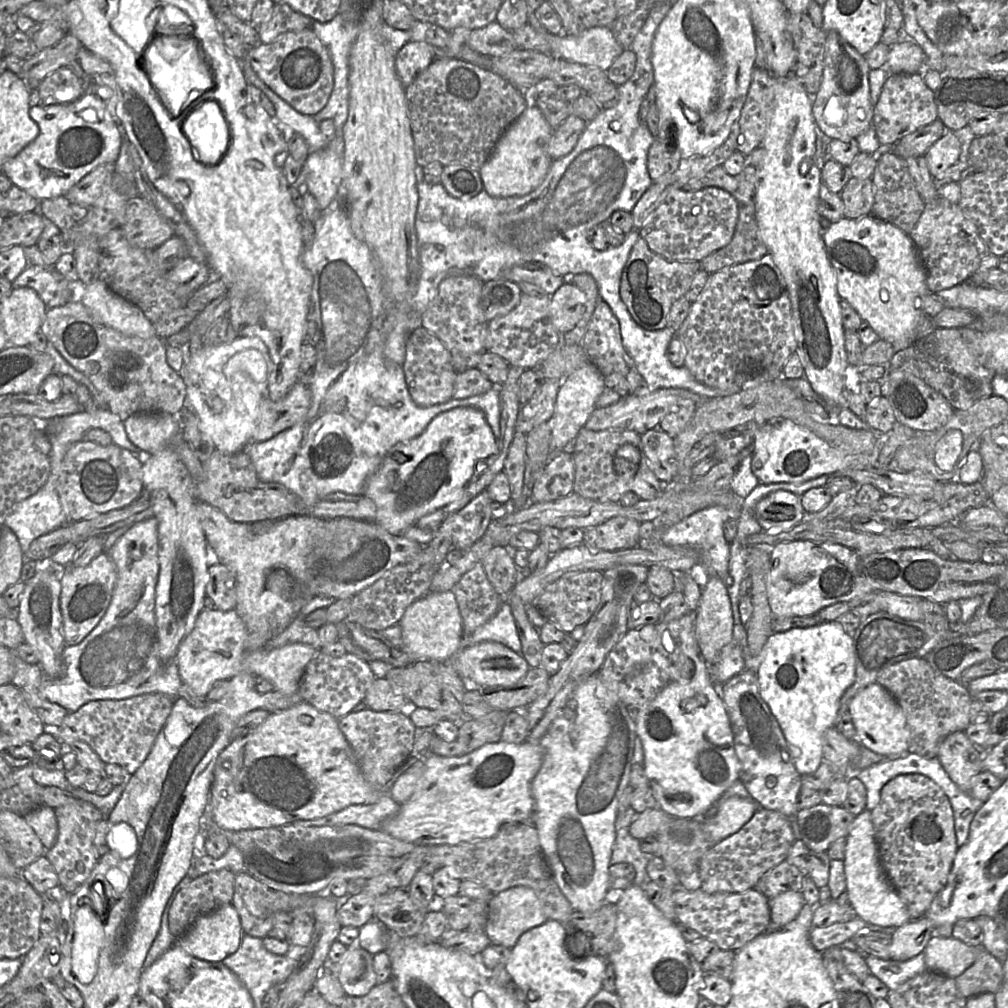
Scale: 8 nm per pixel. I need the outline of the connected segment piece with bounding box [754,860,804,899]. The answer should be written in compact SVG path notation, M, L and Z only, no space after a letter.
M786 860L767 871L757 882L754 889L768 899L786 891L802 892L803 874Z

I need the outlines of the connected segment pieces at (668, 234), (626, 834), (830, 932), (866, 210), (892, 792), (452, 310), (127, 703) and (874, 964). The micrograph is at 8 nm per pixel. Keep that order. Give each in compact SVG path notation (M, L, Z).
M719 187L670 191L639 229L649 248L668 260L700 261L727 245L735 232L739 209L734 196Z
M629 807L617 816L615 822L616 839L613 846L610 865L629 863L635 869L634 885L642 886L648 879L646 867L653 855L644 853L640 848L640 840L630 834L630 825L637 812Z
M855 916L847 922L837 922L824 928L813 927L809 936L815 950L822 952L829 947L840 946L856 935L880 934L881 932L893 934L895 929L869 924Z
M853 177L840 193L844 204L844 217L861 219L872 214L875 201L875 187L872 179Z
M902 774L889 781L881 790L880 801L871 810L882 870L905 903L911 920L925 916L937 894L946 886L958 845L953 810L944 791L932 779L921 774Z
M450 276L441 281L438 293L422 315L421 325L434 334L450 351L456 372L476 368L485 351L488 327L480 297L484 282L475 276Z
M161 693L142 694L123 700L92 701L78 711L69 713L59 727L46 727L46 732L64 745L83 741L105 764L118 764L132 775L147 759L172 712L174 701Z
M923 952L907 961L881 960L869 954L864 960L871 974L882 981L889 991L927 971Z

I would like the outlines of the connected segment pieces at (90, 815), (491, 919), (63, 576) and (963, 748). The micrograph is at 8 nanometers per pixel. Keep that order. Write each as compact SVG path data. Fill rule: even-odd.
M82 800L64 804L54 809L58 835L54 846L45 851L59 878L59 885L67 892L75 892L89 877L101 857L94 846L96 827L104 818L103 813L92 803Z
M516 886L493 894L488 902L485 932L493 945L513 948L526 931L547 921L535 892L525 886Z
M106 552L100 553L84 567L64 567L60 574L60 610L66 645L79 644L99 623L110 603L116 579L116 567Z
M957 731L942 740L937 758L952 781L961 790L970 792L972 779L983 771L983 753L964 731Z

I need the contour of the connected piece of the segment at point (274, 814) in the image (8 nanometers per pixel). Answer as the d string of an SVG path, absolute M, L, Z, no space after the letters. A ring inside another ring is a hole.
M301 701L286 710L270 713L269 717L250 733L243 737L232 739L230 744L220 753L216 761L209 803L211 806L212 822L218 830L241 831L285 826L298 820L318 819L339 812L352 805L375 803L384 793L388 793L388 789L377 790L366 782L360 771L354 752L339 728L339 719L327 712L316 709L307 702Z

